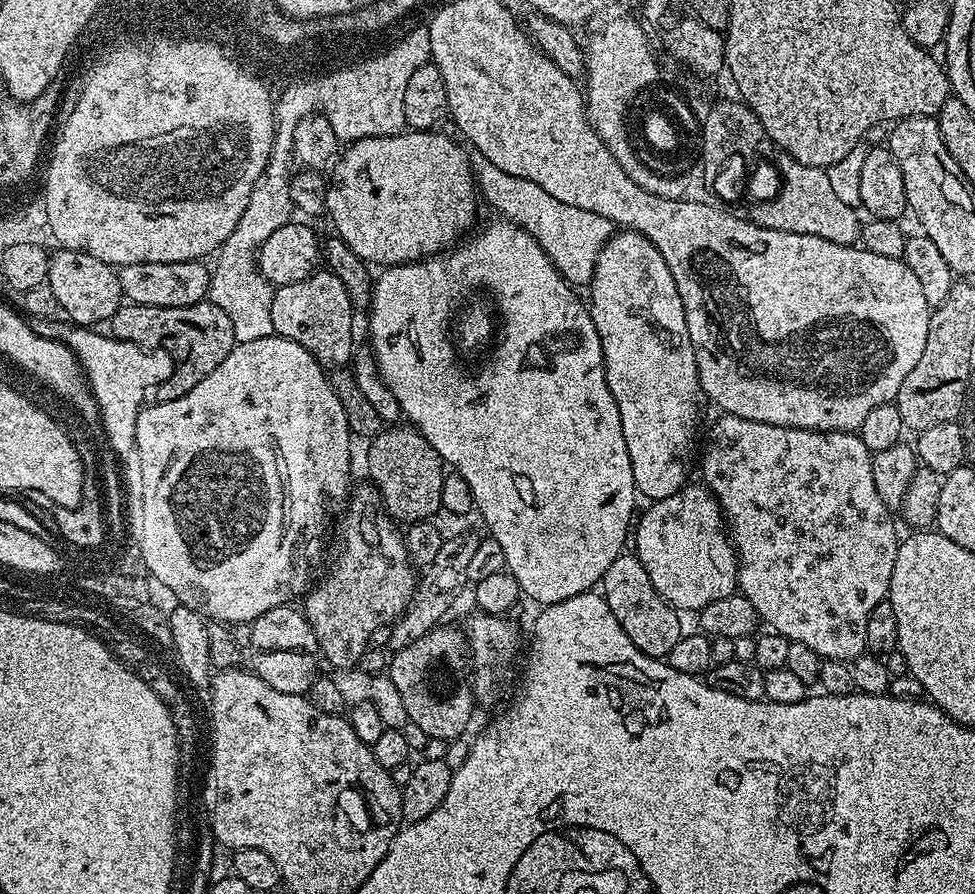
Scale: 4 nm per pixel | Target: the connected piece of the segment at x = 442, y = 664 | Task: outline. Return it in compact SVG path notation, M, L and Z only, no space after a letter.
M444 627L431 628L418 642L410 642L410 646L392 653L386 675L394 682L406 705L411 727L425 732L425 737L449 741L461 739L472 720L474 684L470 679L465 633Z

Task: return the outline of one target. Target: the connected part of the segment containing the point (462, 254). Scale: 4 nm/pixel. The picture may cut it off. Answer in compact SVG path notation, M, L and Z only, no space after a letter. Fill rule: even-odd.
M495 219L481 232L473 231L455 246L434 256L385 267L381 271L384 273L377 275L372 285L372 298L366 312L368 332L372 335L376 368L397 406L408 415L407 423L422 433L434 450L438 450L445 465L454 470L455 475L466 478L475 511L498 546L502 546L502 554L506 554L506 571L518 578L520 591L529 601L537 600L537 605L547 606L593 591L603 581L606 570L610 570L610 562L625 551L627 540L629 543L638 493L634 486L634 470L630 470L626 437L622 435L618 402L614 402L614 394L610 394L606 382L602 344L589 305L576 297L577 289L558 274L542 246L534 242L529 232L509 220Z

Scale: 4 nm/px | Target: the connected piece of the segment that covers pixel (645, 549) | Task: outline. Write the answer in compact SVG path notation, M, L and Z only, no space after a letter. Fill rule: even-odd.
M689 482L678 494L651 501L634 524L634 555L646 566L654 590L673 608L692 614L710 606L710 602L718 602L718 598L733 595L738 588L736 549L726 531L720 503L707 487L697 484Z

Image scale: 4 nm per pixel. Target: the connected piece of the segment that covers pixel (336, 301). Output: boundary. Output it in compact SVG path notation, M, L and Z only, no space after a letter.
M317 270L302 282L281 284L272 293L272 331L290 342L298 342L326 370L343 368L352 356L352 312L354 305L342 278L333 272Z

